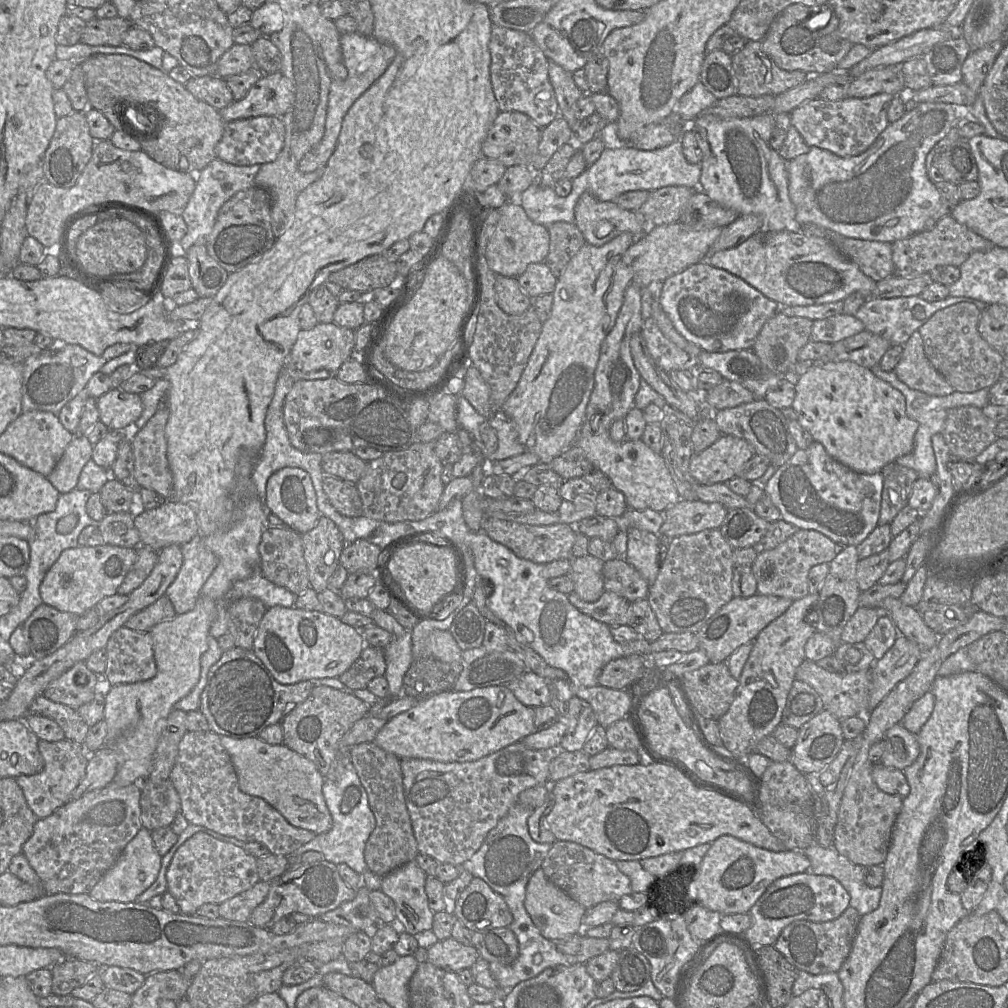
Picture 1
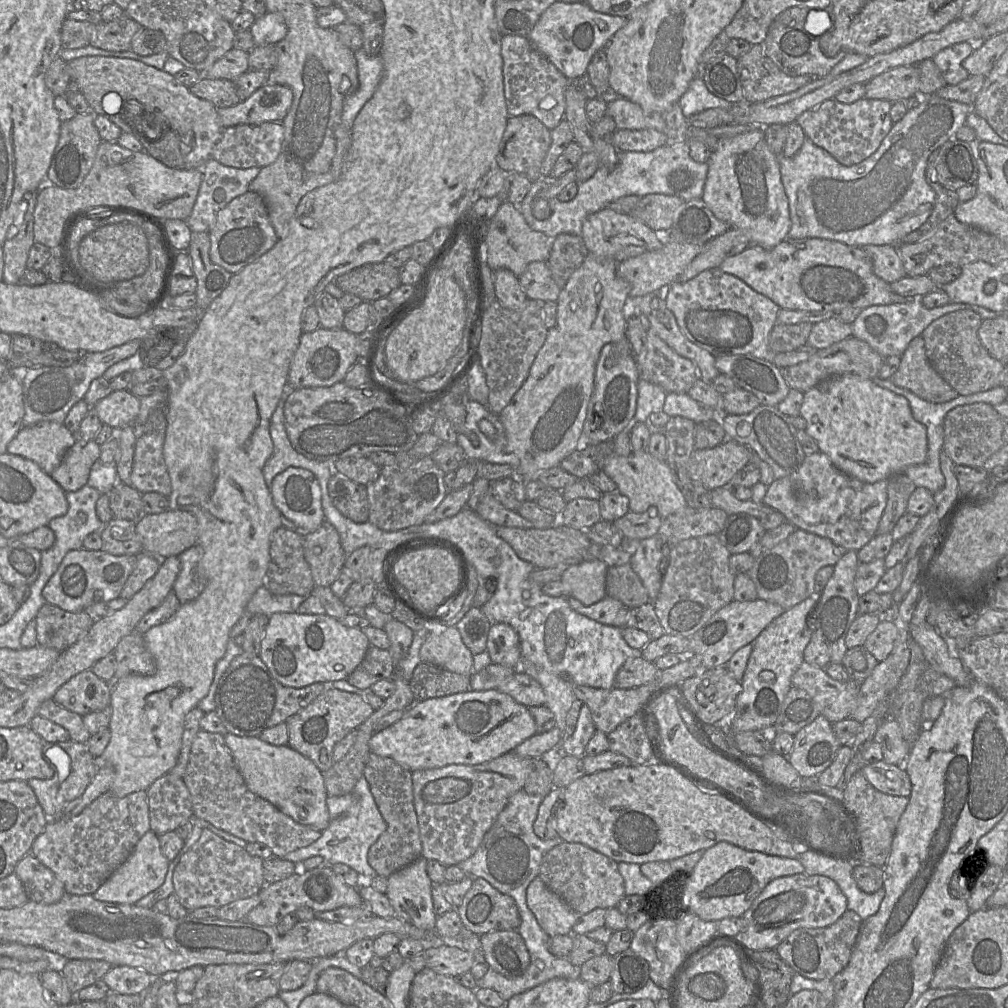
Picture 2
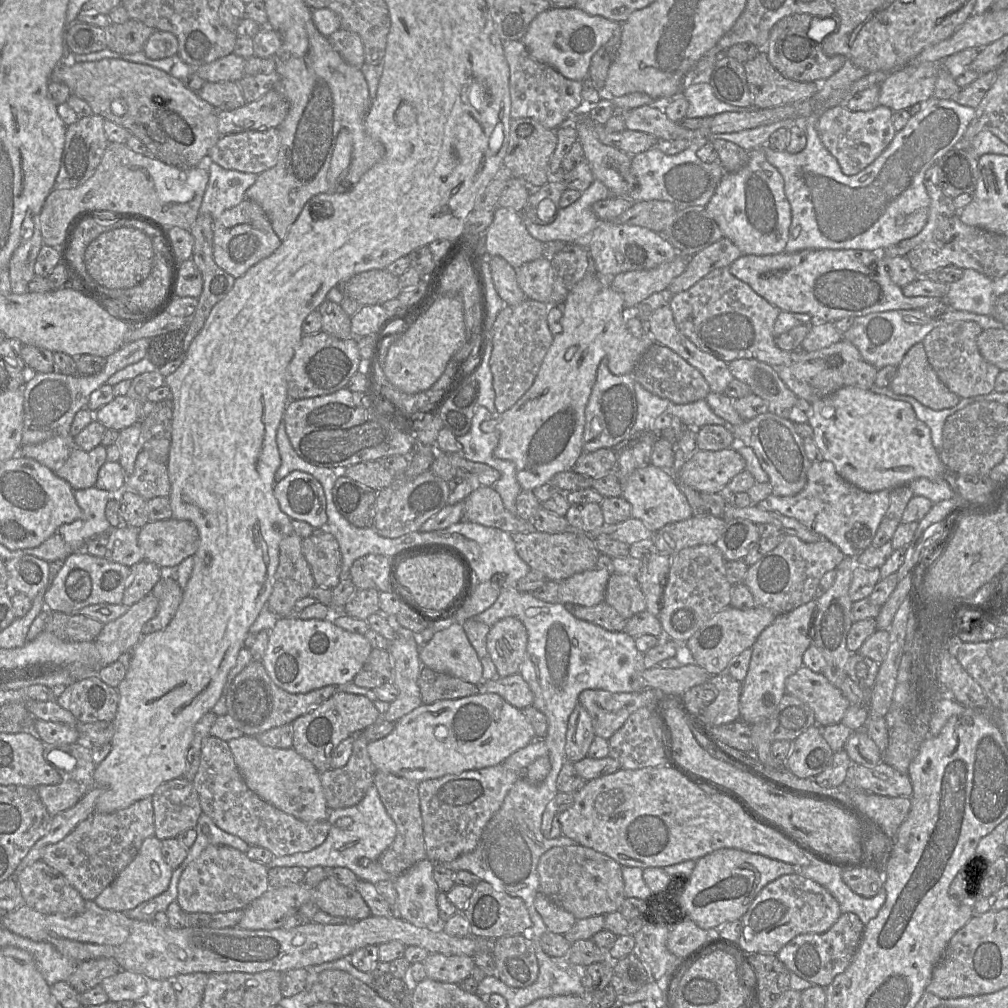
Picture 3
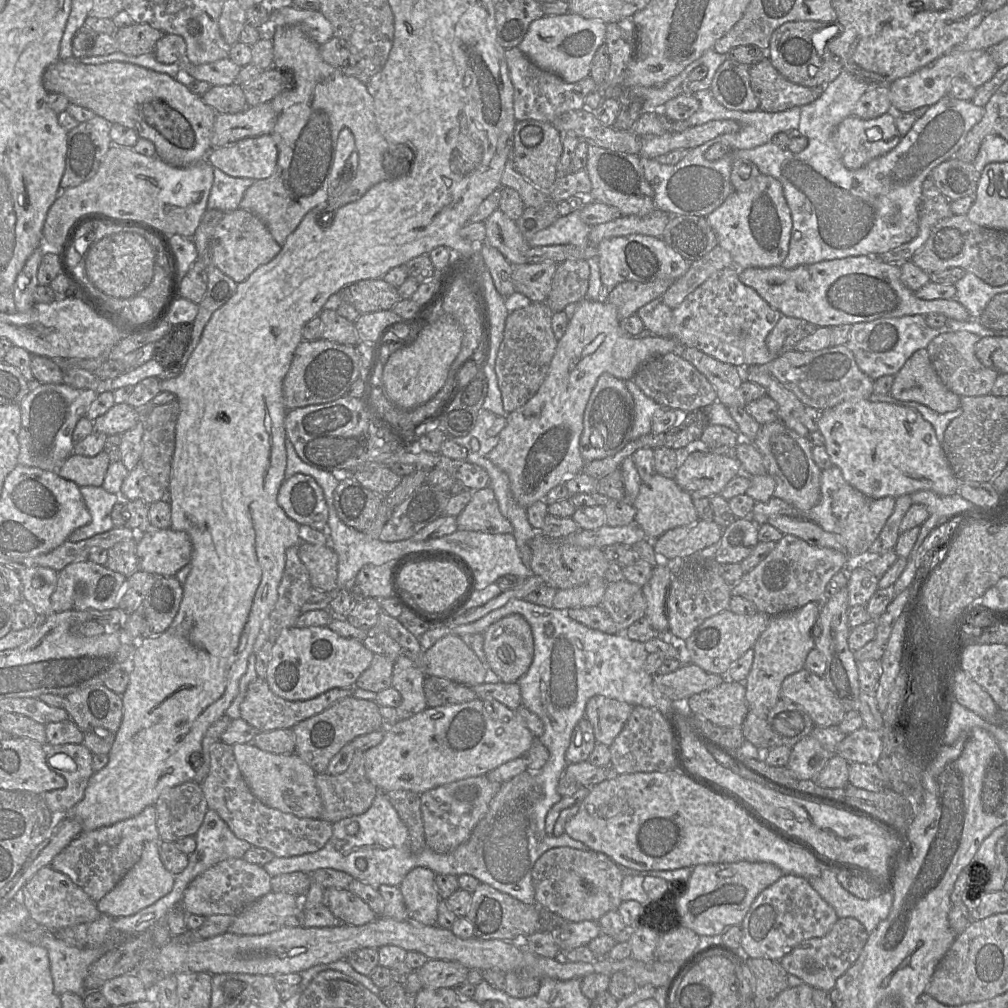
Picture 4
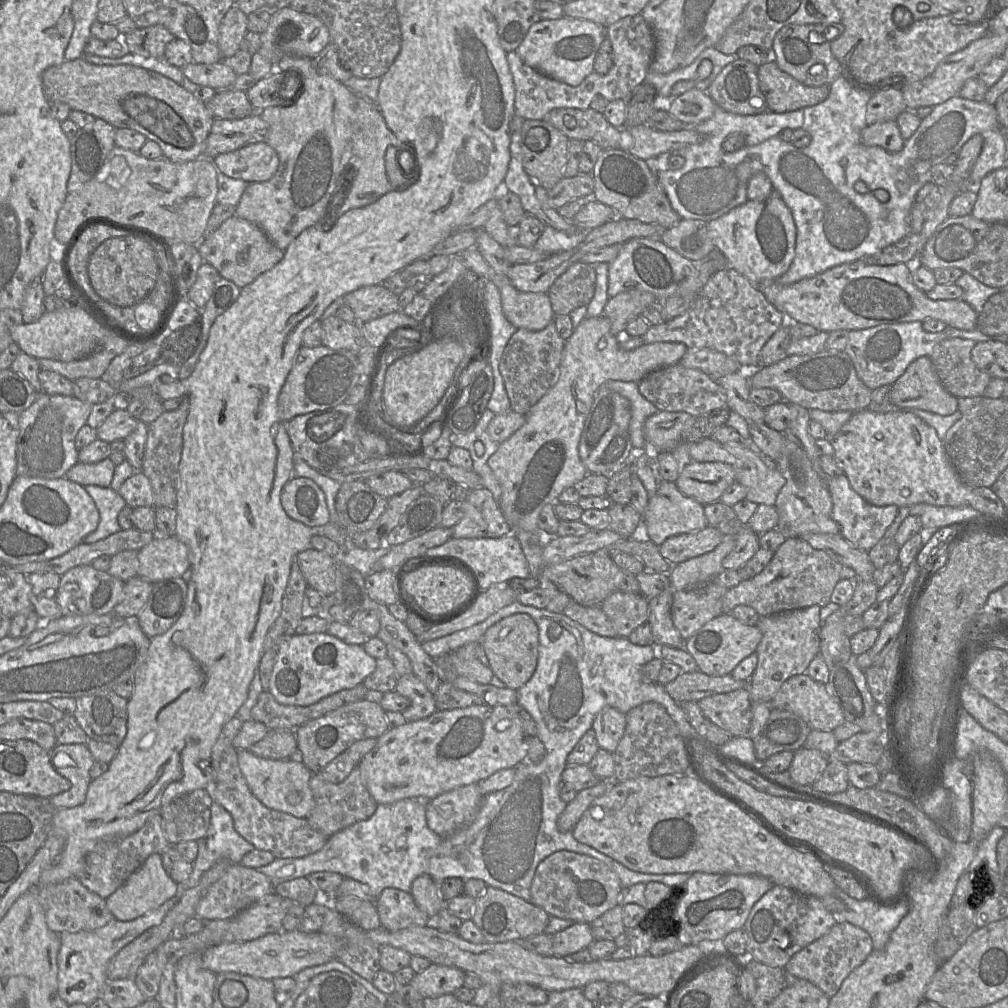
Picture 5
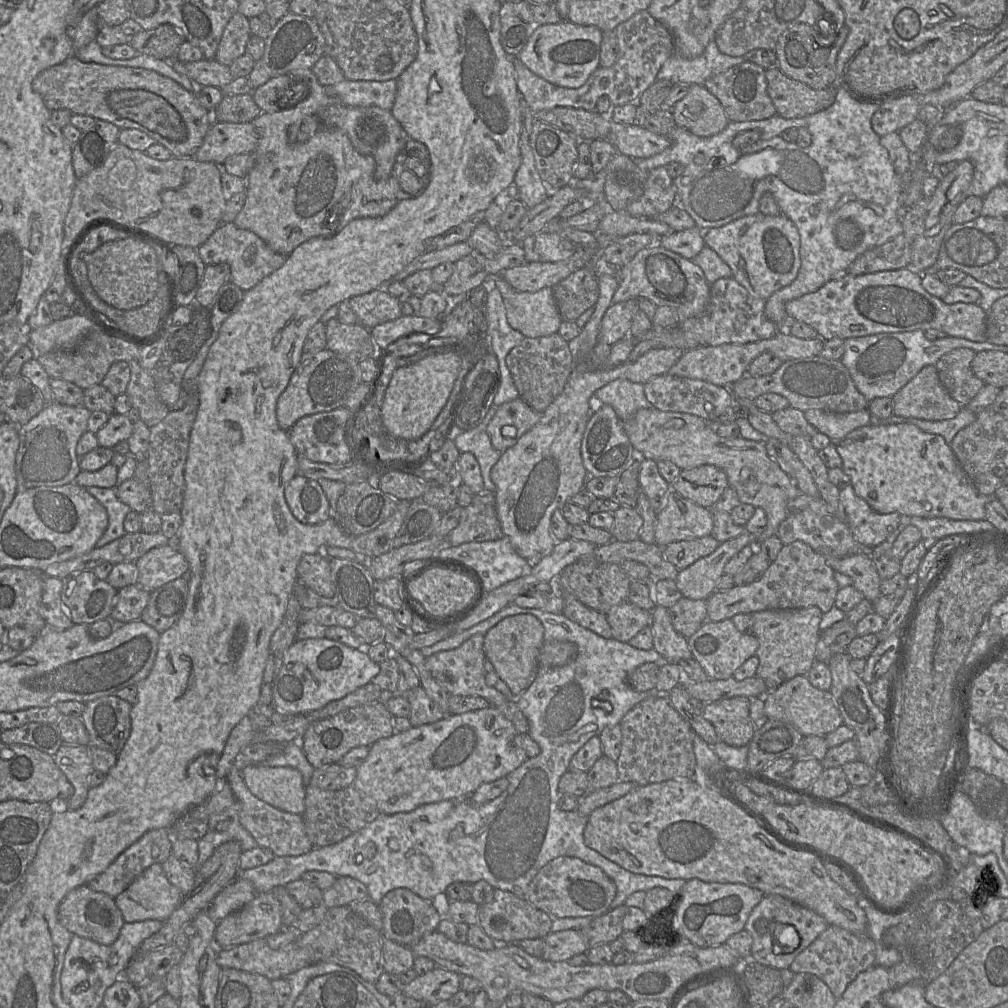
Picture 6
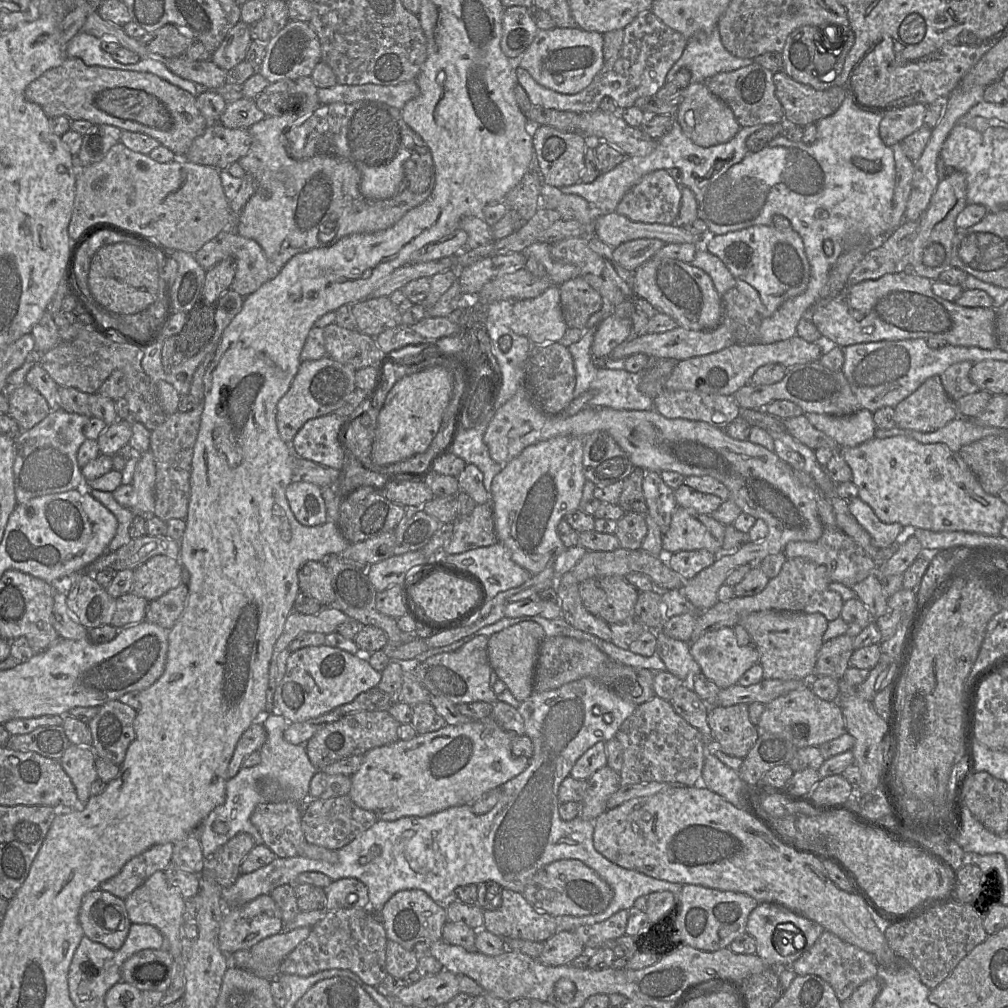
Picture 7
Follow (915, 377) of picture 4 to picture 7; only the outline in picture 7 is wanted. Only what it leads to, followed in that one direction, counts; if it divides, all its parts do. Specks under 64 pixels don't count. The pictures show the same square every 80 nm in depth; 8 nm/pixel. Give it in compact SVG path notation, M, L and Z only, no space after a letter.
M939 376L925 380L894 408L896 427L918 432L940 429L957 416L955 401L945 392Z

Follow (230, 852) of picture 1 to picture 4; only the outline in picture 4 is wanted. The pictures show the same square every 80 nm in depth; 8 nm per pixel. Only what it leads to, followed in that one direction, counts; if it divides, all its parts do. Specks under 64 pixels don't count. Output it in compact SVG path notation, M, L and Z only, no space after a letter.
M227 859L198 875L184 890L180 906L186 914L204 917L211 915L237 915L247 906L271 890L271 877L261 865L244 860Z

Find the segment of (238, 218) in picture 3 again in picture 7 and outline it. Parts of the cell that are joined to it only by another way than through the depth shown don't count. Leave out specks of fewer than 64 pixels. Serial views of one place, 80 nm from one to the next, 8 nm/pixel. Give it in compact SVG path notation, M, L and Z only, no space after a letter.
M223 230L212 240L204 244L194 255L198 264L205 270L209 270L227 257L236 260L237 267L230 288L242 297L258 290L264 283L275 278L281 271L265 255L262 247L254 240L239 235L236 231Z

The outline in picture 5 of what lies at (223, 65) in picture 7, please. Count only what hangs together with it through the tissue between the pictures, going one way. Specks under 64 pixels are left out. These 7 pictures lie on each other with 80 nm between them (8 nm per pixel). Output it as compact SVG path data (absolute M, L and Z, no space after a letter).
M235 4L219 25L219 49L223 59L233 56L241 49L241 42L247 31L247 15Z

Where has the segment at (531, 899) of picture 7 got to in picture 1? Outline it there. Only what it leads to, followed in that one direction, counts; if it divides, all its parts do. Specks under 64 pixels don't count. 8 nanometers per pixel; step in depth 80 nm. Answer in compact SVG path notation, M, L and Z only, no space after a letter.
M555 841L542 862L541 868L546 878L564 891L585 909L601 902L616 901L631 893L631 881L606 856L570 841Z

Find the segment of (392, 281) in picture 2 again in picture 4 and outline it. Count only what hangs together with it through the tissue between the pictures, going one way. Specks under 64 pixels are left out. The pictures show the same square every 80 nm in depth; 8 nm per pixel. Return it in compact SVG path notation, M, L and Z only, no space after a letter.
M365 279L343 287L338 293L360 314L391 310L401 299L398 290L384 279Z

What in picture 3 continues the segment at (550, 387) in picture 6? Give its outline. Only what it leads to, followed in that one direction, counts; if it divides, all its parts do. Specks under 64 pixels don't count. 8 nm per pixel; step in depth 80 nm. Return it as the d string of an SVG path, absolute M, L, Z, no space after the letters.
M526 298L515 306L507 306L499 312L492 327L493 350L490 358L490 368L493 375L495 391L495 407L502 414L510 409L532 386L543 359L553 341L547 322L550 305Z

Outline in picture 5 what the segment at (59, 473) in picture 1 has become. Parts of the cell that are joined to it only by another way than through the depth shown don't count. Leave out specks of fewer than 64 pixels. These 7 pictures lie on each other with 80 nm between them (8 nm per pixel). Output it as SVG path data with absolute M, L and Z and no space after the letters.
M108 458L97 463L76 463L65 474L65 478L84 486L109 488L115 465Z

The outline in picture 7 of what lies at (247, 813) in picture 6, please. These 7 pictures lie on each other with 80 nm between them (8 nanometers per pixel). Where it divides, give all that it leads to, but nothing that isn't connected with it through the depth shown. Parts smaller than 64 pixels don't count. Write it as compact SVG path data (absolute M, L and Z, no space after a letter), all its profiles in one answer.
M287 799L279 803L259 804L250 816L263 844L277 857L300 856L304 842L301 827L302 807L300 802Z

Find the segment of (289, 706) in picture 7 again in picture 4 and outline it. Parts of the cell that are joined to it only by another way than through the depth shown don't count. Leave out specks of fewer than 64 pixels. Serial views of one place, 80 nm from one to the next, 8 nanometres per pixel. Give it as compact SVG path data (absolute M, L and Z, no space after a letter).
M293 626L284 629L274 641L266 681L274 694L285 700L309 700L333 688L353 689L373 656L362 641L341 636L328 626Z

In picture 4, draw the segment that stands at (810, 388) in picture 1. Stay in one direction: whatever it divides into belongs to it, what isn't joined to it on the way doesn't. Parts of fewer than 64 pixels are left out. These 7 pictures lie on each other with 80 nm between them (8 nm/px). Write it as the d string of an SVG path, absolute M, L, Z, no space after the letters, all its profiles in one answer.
M869 399L845 401L820 412L818 431L824 438L824 447L832 464L840 469L850 486L869 498L897 498L920 490L929 490L942 496L957 493L959 480L946 459L933 426L914 408Z

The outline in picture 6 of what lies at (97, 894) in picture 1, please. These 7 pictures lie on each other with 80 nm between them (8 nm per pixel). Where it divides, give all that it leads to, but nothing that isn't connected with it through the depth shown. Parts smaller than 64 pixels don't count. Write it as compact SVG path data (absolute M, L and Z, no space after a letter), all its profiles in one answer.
M152 864L118 896L114 897L116 906L120 909L123 919L127 923L143 920L166 921L182 900L182 893L167 879L162 865Z

